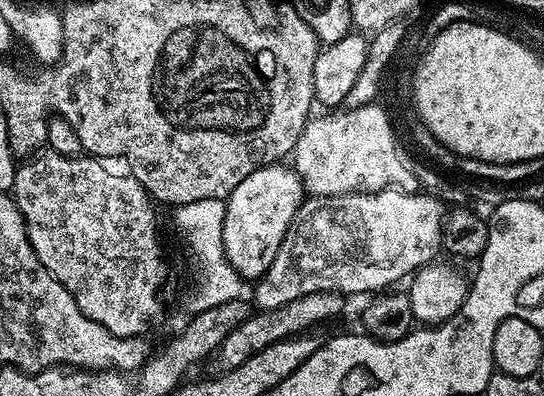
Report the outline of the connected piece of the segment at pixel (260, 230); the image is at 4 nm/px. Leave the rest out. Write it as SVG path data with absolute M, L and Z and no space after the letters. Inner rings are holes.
M279 162L269 164L244 178L236 190L225 199L226 214L223 228L223 250L226 260L235 268L243 281L254 282L263 276L284 242L284 234L302 205L302 180L293 167ZM286 167L286 168L285 168Z

